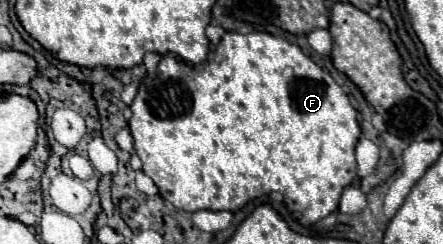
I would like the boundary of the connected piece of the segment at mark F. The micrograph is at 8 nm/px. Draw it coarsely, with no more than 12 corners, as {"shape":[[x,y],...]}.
{"shape":[[268,32],[162,56],[130,132],[184,212],[356,178],[358,112]]}

